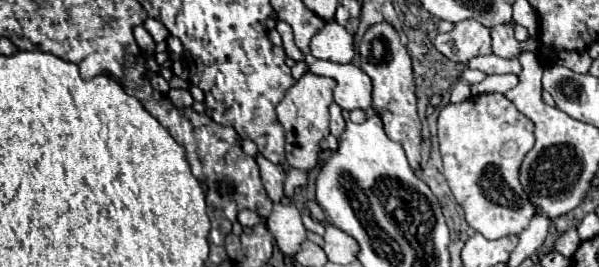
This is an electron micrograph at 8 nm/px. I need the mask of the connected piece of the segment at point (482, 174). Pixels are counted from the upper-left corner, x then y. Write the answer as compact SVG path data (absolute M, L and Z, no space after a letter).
M503 93L475 95L463 103L447 105L439 113L437 121L437 137L439 149L445 167L445 179L457 199L457 203L465 211L465 219L469 227L481 233L485 239L501 239L507 235L519 235L535 215L535 207L529 203L527 195L519 185L519 165L525 153L533 147L533 123L517 111L517 107L505 99Z

